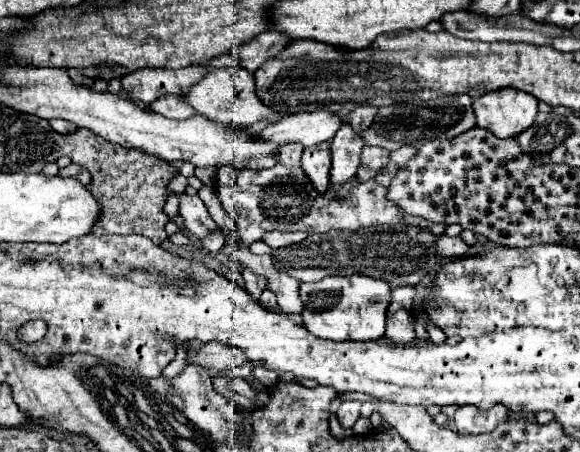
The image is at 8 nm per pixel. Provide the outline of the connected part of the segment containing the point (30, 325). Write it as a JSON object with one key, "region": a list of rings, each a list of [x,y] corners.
{"region":[[[33,320],[21,326],[17,332],[20,340],[30,344],[41,340],[47,332],[47,325],[43,320]]]}

